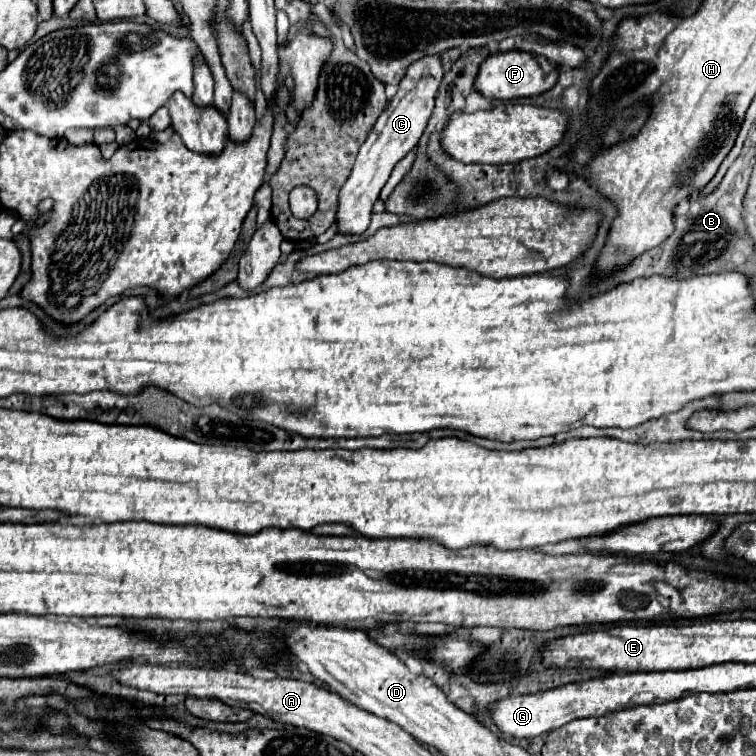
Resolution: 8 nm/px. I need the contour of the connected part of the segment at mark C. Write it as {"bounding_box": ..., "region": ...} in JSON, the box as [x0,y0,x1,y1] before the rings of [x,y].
{"bounding_box":[337,55,443,233],"region":[[[437,55],[423,57],[423,61],[415,61],[415,65],[407,69],[407,75],[399,83],[399,91],[393,95],[387,109],[381,113],[375,127],[371,129],[367,141],[361,145],[355,167],[345,185],[341,187],[339,209],[337,209],[339,233],[363,233],[369,227],[373,203],[377,201],[393,167],[417,145],[419,137],[423,135],[423,129],[433,111],[433,101],[441,77],[443,77],[443,67]]]}

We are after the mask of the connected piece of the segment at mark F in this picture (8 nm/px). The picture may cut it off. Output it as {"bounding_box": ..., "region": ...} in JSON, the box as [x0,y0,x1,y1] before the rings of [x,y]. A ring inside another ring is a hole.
{"bounding_box":[475,51,557,101],"region":[[[503,51],[503,53],[493,53],[483,61],[475,77],[475,89],[487,99],[509,101],[517,97],[533,97],[545,93],[555,85],[555,81],[557,81],[557,69],[545,57],[527,51]]]}

